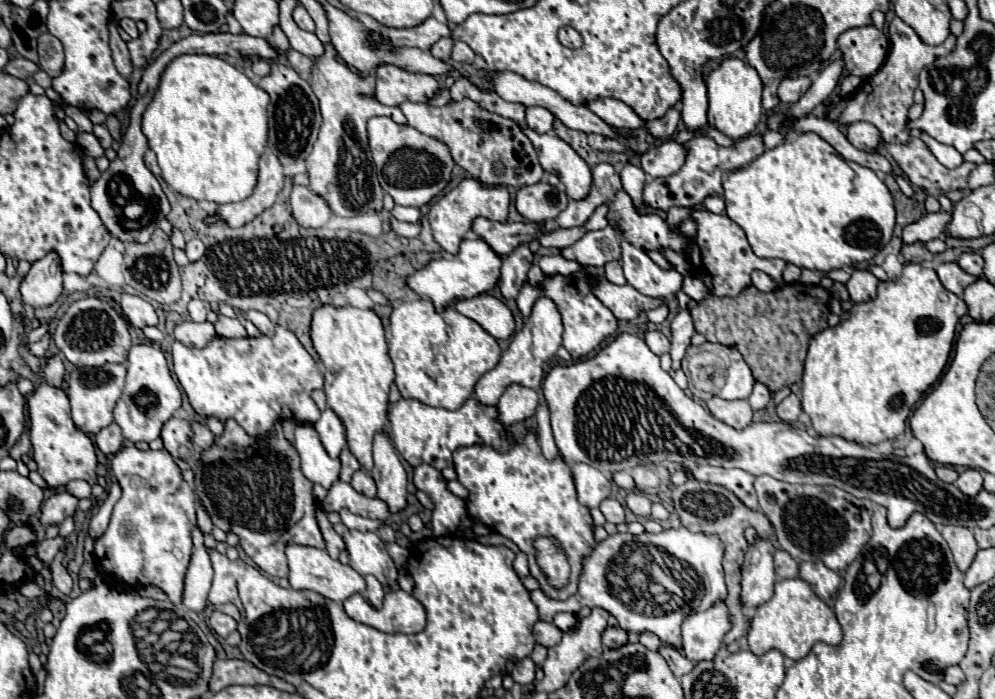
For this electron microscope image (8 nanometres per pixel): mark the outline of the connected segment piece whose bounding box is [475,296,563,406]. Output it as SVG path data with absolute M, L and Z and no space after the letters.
M541 296L535 302L533 312L527 318L525 326L521 328L521 332L517 332L513 336L513 342L511 342L509 350L501 356L499 364L493 370L489 370L487 374L483 374L479 378L479 382L475 386L477 400L481 404L495 406L509 384L523 384L523 386L529 386L529 388L539 388L541 386L541 380L543 380L543 364L559 350L561 336L563 336L561 312L559 312L557 304L551 298Z

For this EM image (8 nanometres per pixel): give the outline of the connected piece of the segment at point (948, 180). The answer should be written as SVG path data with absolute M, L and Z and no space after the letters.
M911 138L907 146L885 144L885 150L895 158L911 184L931 194L967 188L967 178L977 168L973 162L963 162L953 170L945 168L921 138Z

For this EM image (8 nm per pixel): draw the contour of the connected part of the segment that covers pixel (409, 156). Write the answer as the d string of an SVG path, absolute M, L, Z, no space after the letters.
M375 116L367 122L369 132L369 146L373 152L373 160L379 174L379 184L387 194L393 196L395 204L401 206L423 206L431 202L445 186L451 182L453 176L453 158L445 144L433 140L431 136L421 134L413 126L395 124L391 118Z

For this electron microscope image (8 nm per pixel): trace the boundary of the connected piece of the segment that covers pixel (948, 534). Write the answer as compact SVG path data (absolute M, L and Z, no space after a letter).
M943 526L941 534L953 552L957 568L961 572L965 572L971 566L977 550L979 550L973 532L965 526Z

